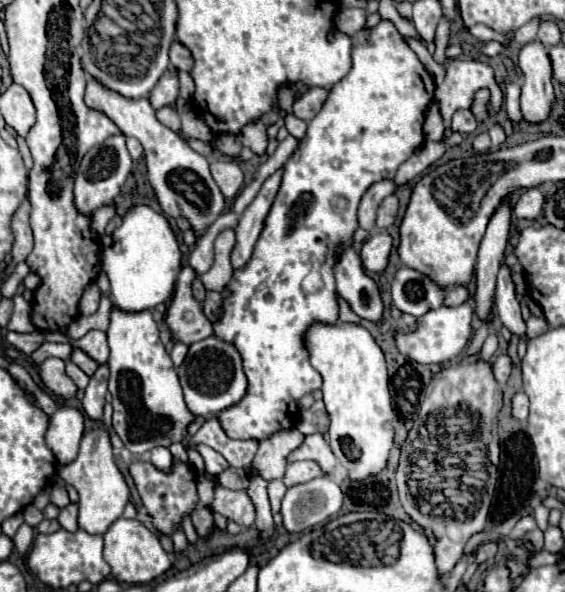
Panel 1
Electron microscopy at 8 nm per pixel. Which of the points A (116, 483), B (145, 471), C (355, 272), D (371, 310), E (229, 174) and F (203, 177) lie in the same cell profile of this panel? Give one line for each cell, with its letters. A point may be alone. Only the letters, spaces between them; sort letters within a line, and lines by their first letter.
A
B
C D
E
F

